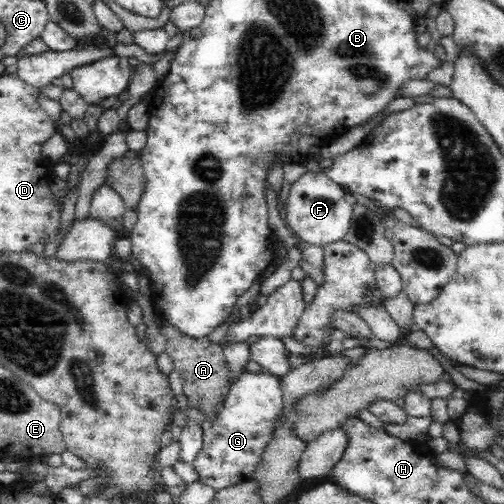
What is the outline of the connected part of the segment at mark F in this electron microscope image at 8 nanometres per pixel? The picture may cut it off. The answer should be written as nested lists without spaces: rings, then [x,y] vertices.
[[[305,172],[294,184],[288,196],[286,220],[288,226],[304,242],[325,247],[330,243],[344,239],[350,228],[355,203],[346,197],[343,188],[328,178],[323,172]]]

